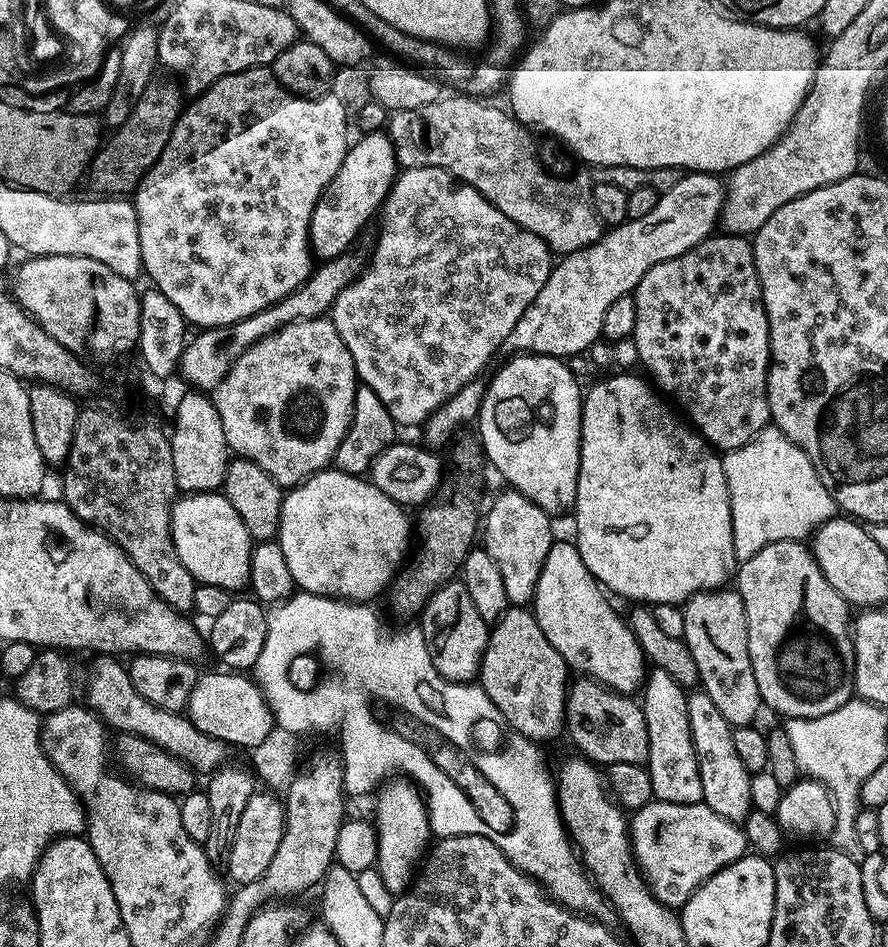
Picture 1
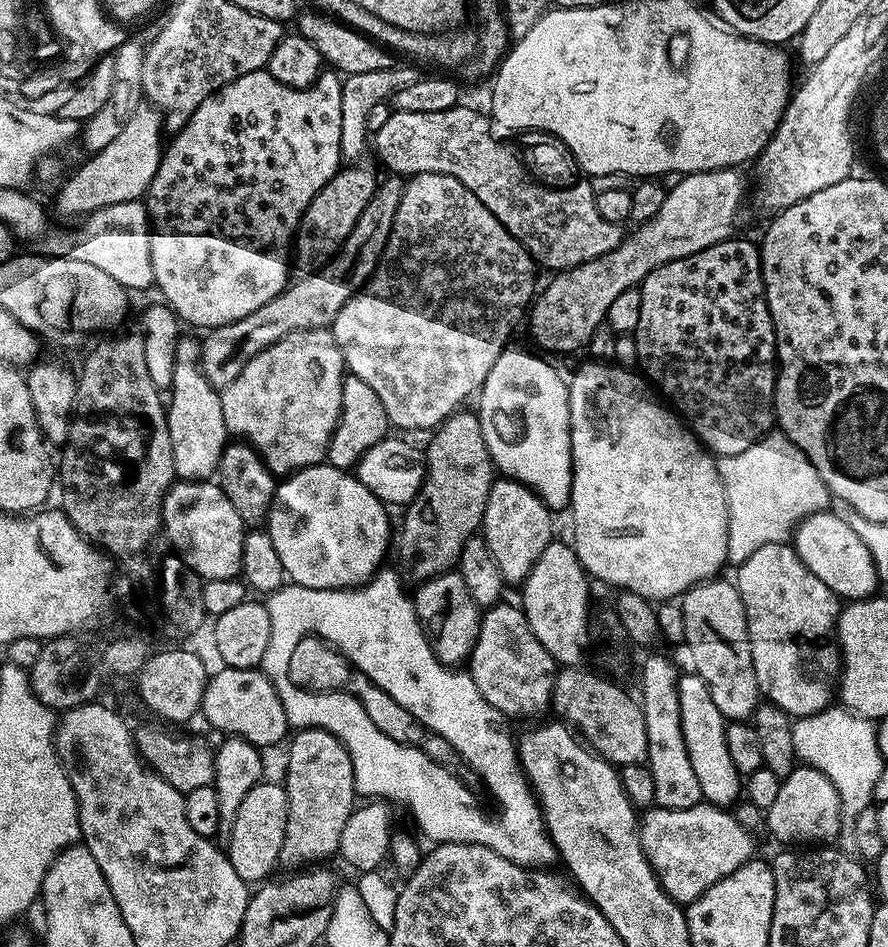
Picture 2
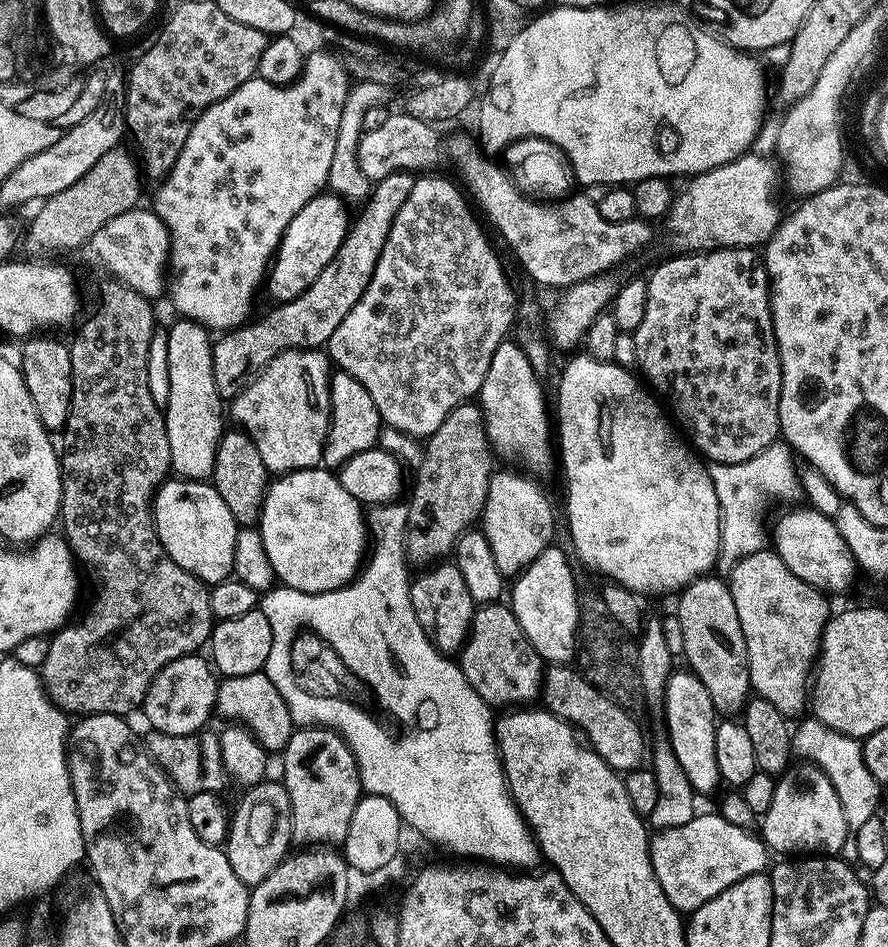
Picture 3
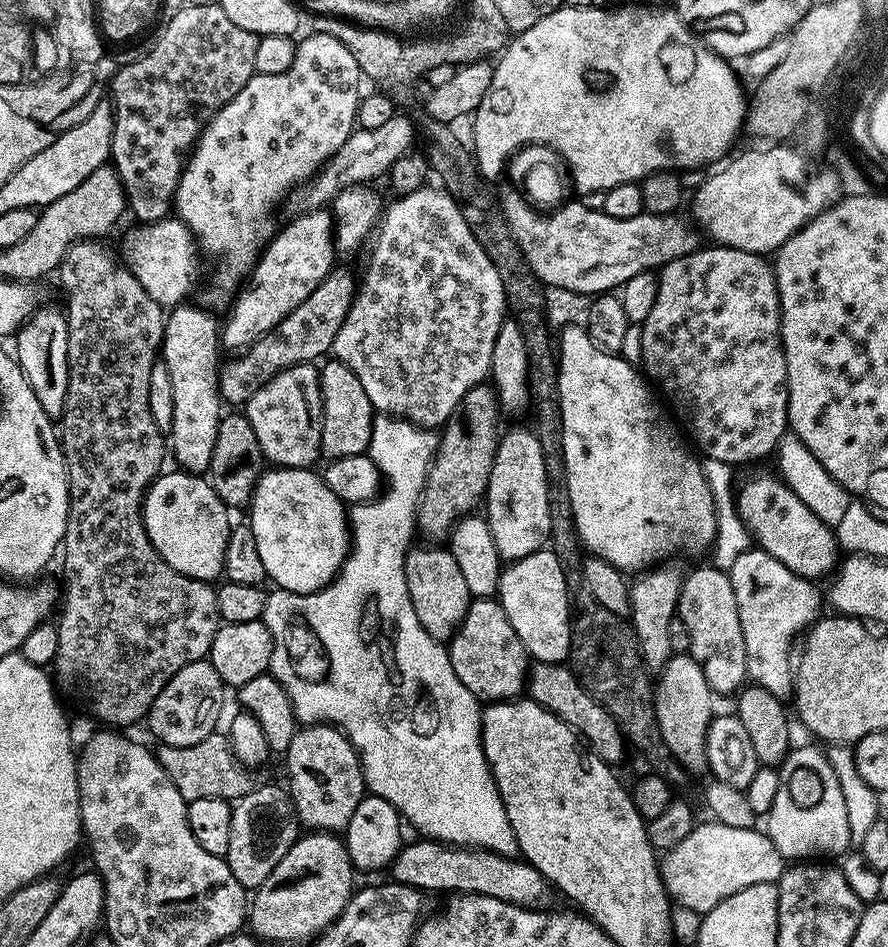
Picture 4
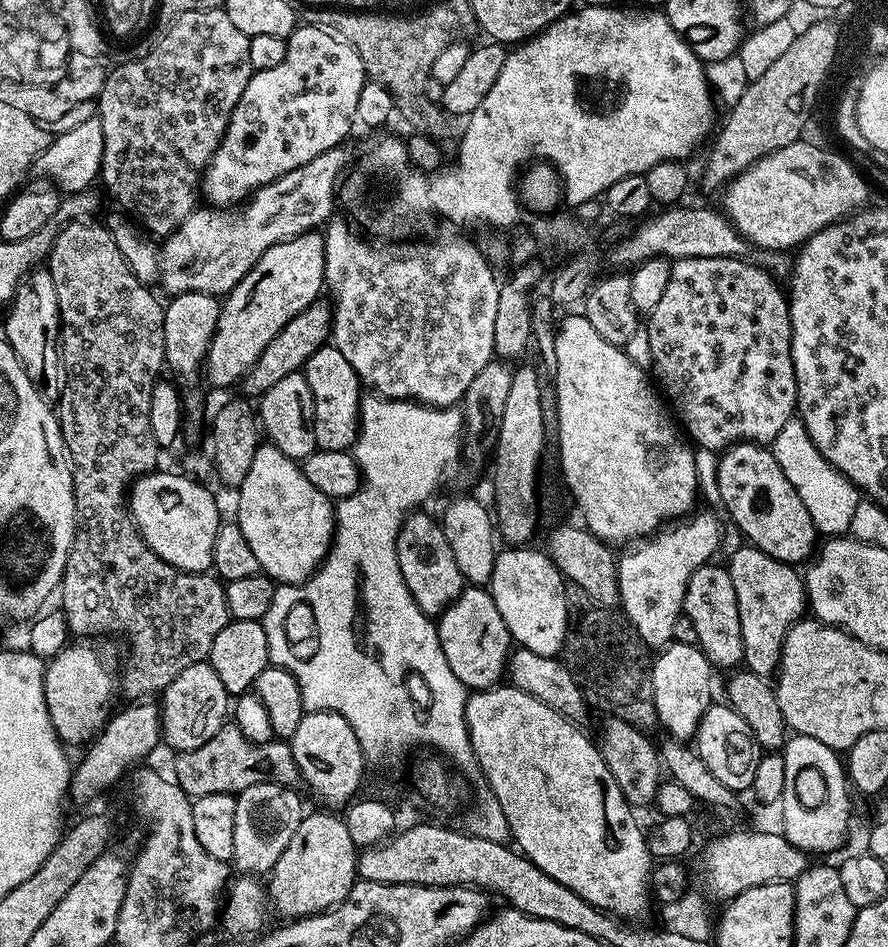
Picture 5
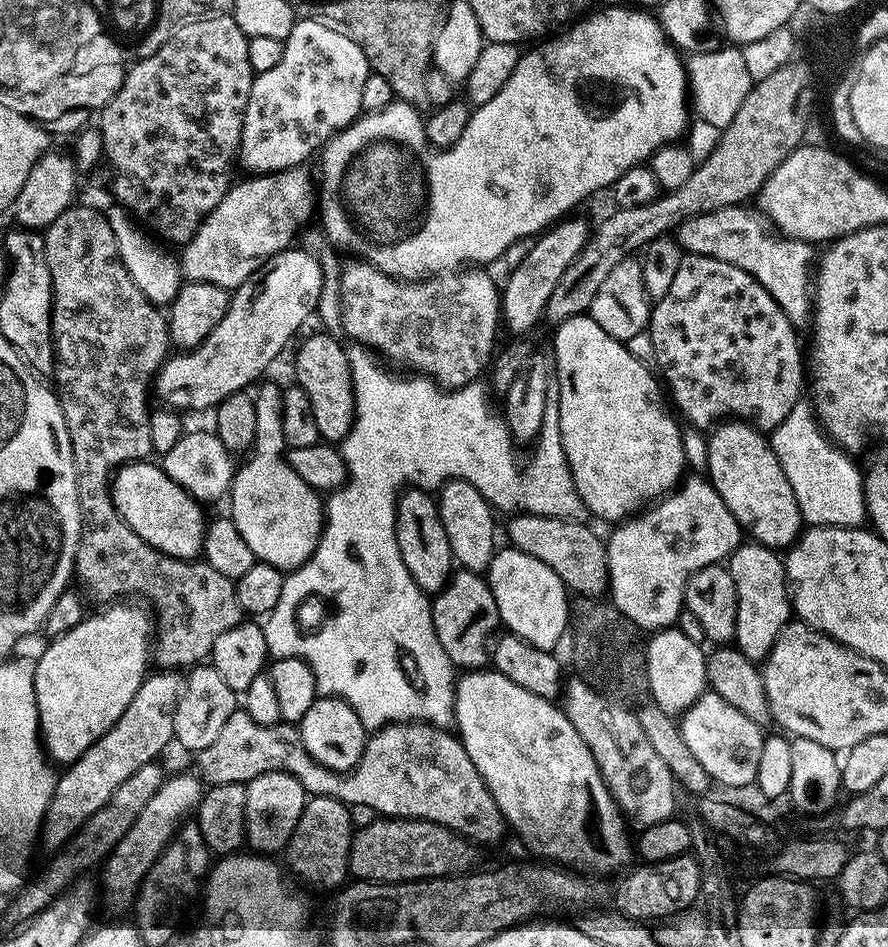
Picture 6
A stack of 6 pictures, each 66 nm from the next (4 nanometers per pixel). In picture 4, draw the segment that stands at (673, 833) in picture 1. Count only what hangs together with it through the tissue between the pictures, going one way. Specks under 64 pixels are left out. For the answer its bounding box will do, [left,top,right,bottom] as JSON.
[660,818,786,914]

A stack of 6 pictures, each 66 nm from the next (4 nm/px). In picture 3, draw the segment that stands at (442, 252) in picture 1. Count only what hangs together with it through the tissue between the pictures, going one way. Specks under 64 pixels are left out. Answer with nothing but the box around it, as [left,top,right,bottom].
[326,175,518,438]

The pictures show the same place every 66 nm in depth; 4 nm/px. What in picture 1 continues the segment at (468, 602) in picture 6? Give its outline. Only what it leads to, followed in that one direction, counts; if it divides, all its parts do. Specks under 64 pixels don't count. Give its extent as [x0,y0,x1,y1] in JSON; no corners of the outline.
[478,607,569,742]

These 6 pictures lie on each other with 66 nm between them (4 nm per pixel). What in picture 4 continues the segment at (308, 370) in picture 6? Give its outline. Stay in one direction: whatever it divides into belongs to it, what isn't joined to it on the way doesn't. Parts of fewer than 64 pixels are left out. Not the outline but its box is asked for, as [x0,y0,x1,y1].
[320,359,374,460]

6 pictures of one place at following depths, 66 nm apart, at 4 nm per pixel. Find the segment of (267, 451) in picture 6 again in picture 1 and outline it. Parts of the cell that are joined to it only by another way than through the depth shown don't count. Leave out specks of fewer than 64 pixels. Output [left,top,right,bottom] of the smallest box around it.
[278,470,414,602]

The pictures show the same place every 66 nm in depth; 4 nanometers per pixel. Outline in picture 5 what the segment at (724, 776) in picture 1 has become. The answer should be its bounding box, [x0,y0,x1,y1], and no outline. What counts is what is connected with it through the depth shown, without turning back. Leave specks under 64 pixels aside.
[652,642,714,742]

